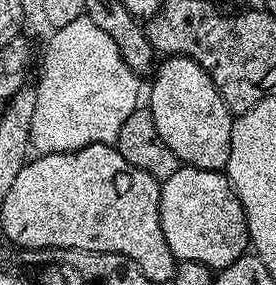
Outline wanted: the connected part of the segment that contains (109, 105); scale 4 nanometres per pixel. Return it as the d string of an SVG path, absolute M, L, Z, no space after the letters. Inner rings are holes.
M87 17L71 21L71 25L58 27L52 34L45 47L45 60L39 63L41 80L35 83L37 96L30 127L32 150L37 155L50 155L78 151L96 143L116 144L123 121L127 121L127 117L138 110L137 98L143 95L143 87L137 84L140 83L139 76L130 69L127 61L123 61L119 45L115 45L115 41Z

